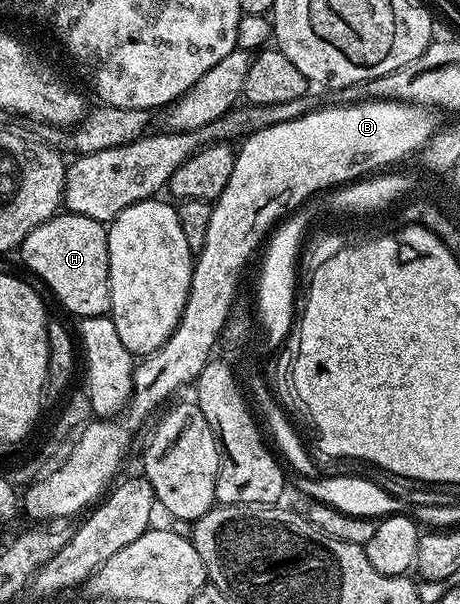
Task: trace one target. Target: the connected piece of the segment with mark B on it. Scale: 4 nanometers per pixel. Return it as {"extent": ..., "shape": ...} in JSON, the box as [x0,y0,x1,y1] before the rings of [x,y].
{"extent":[23,99,439,521],"shape":[[[369,99],[355,103],[340,102],[336,106],[318,106],[308,111],[306,115],[300,115],[291,121],[283,121],[279,125],[264,127],[240,140],[241,148],[239,146],[236,148],[233,157],[231,178],[227,180],[223,193],[219,193],[219,197],[212,200],[213,208],[211,222],[207,225],[207,238],[203,241],[203,249],[196,252],[193,260],[191,289],[187,293],[187,305],[183,309],[179,325],[160,349],[144,356],[134,366],[133,395],[129,398],[129,406],[116,417],[94,418],[92,423],[85,426],[76,443],[70,447],[69,454],[64,456],[60,466],[53,469],[58,471],[53,471],[50,475],[42,474],[26,491],[23,491],[23,511],[24,514],[26,511],[33,521],[57,518],[72,520],[73,515],[80,516],[88,512],[114,486],[115,480],[122,474],[121,462],[124,461],[125,454],[133,443],[133,434],[144,425],[145,418],[156,407],[164,408],[170,402],[168,399],[180,387],[185,387],[188,383],[190,386],[197,380],[201,370],[209,364],[218,346],[220,331],[239,292],[237,282],[240,281],[249,258],[257,250],[257,254],[262,250],[263,244],[282,220],[310,202],[316,196],[313,195],[316,191],[328,192],[338,185],[348,184],[370,173],[380,172],[390,166],[388,163],[399,162],[400,159],[407,158],[412,151],[413,154],[420,152],[439,130],[439,122],[437,123],[436,117],[433,116],[436,114],[430,108],[420,107],[414,103]]]}

